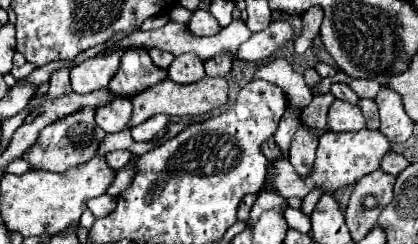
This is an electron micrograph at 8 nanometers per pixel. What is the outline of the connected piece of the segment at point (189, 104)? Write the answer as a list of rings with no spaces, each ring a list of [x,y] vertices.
[[[206,76],[196,84],[176,84],[172,80],[162,80],[160,84],[144,90],[136,98],[132,98],[134,112],[132,112],[130,126],[136,126],[156,114],[168,114],[174,118],[202,116],[202,114],[208,114],[216,108],[222,108],[226,102],[228,102],[228,82],[224,78],[208,78]]]

